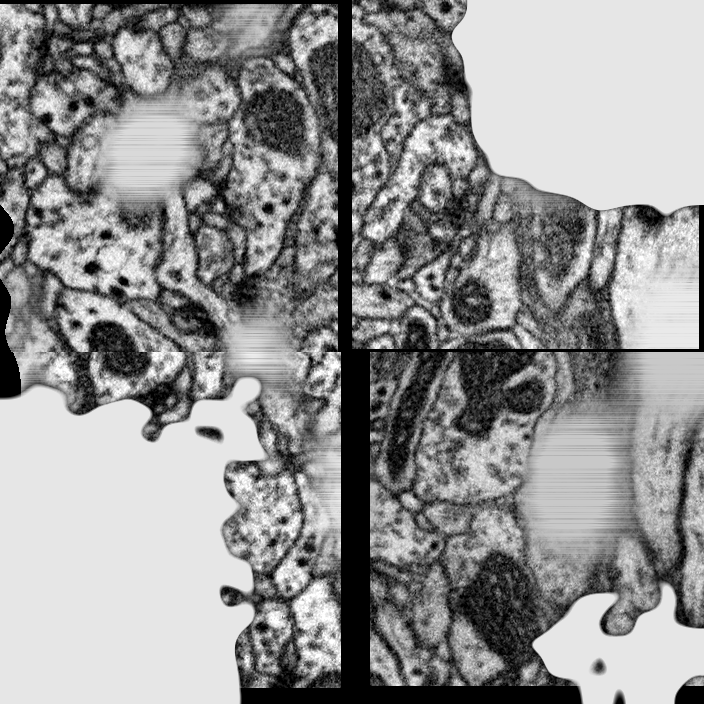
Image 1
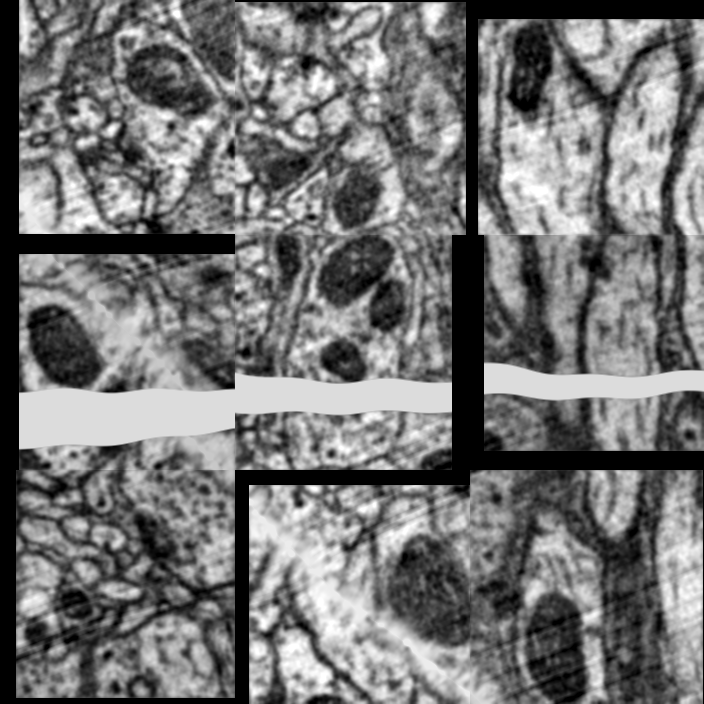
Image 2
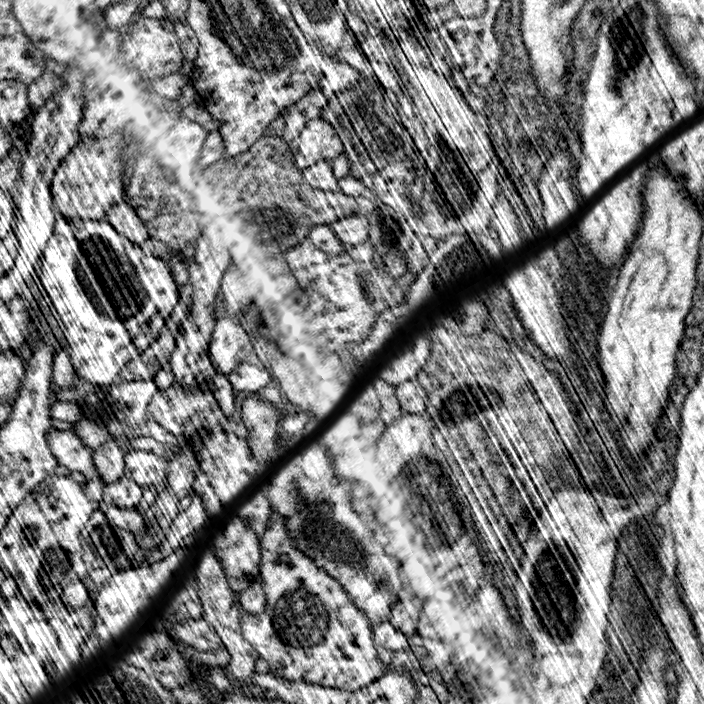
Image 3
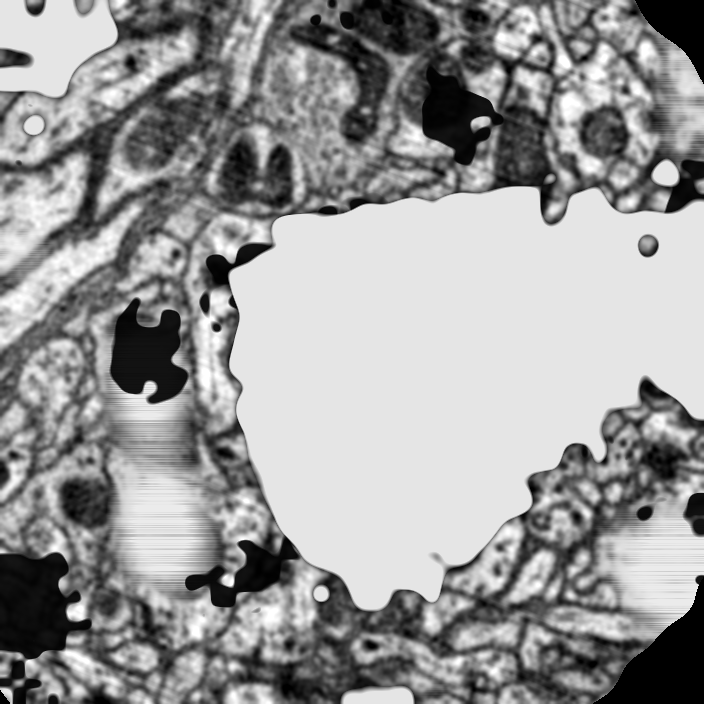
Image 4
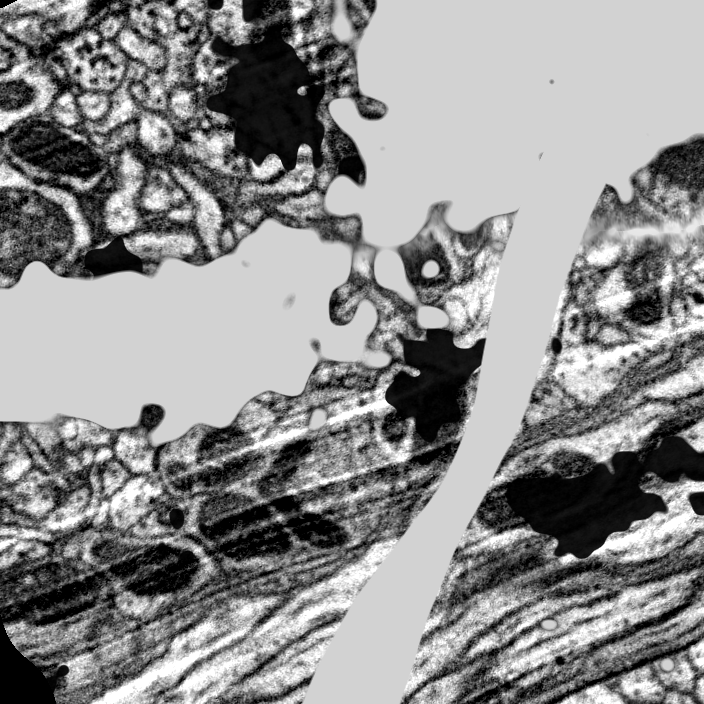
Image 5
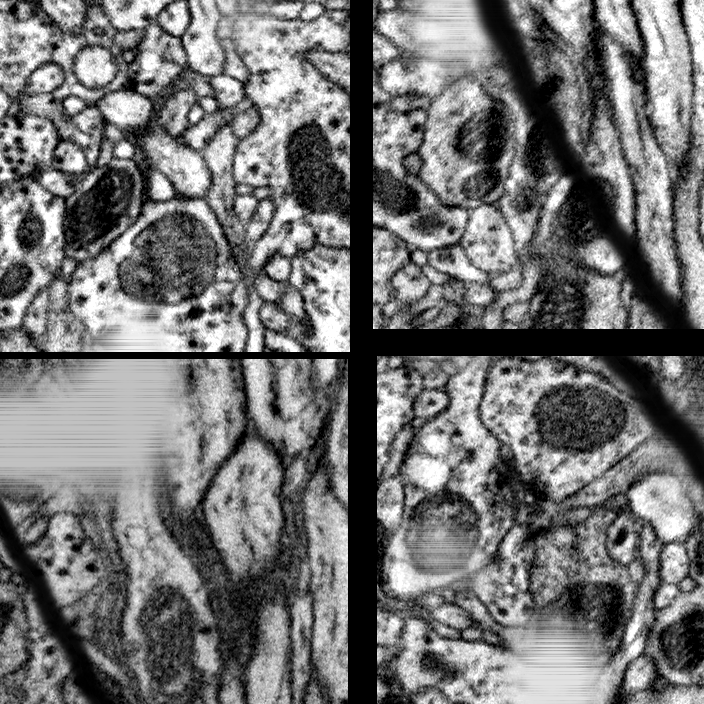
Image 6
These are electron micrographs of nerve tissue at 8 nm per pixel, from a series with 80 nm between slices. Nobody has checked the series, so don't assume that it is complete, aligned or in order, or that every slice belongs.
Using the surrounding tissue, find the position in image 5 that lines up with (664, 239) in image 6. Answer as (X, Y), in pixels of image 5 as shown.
(210, 690)

